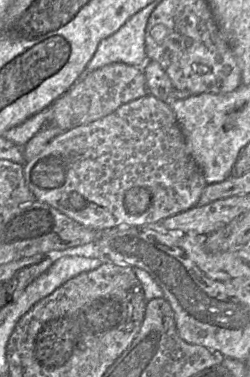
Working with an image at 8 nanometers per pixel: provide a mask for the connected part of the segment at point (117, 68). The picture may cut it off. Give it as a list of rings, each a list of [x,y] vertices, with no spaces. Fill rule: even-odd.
[[[111,63],[86,74],[55,100],[50,105],[47,124],[68,131],[96,121],[121,105],[146,95],[148,95],[148,88],[141,68],[124,63]]]

